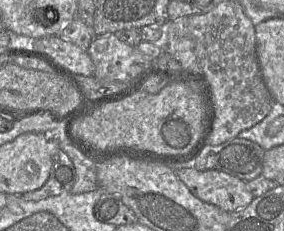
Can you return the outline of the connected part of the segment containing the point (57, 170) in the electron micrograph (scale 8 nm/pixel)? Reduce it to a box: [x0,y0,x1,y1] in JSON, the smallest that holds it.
[22,149,75,201]

